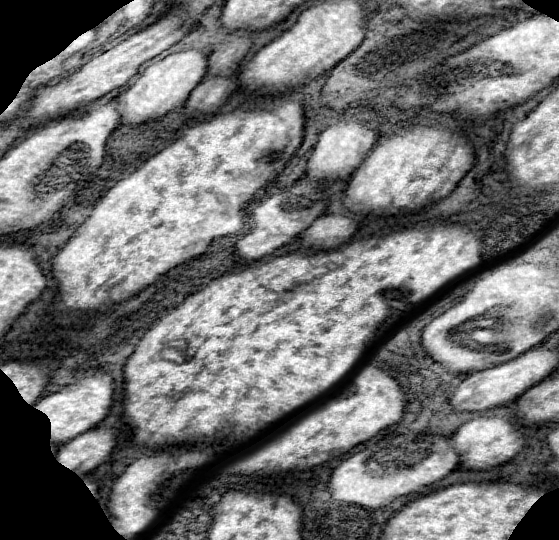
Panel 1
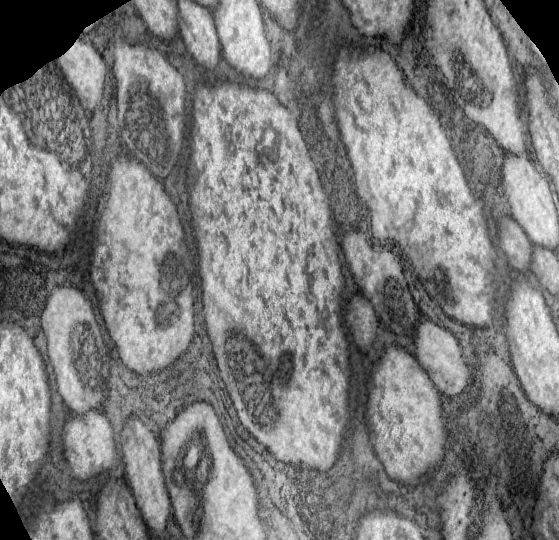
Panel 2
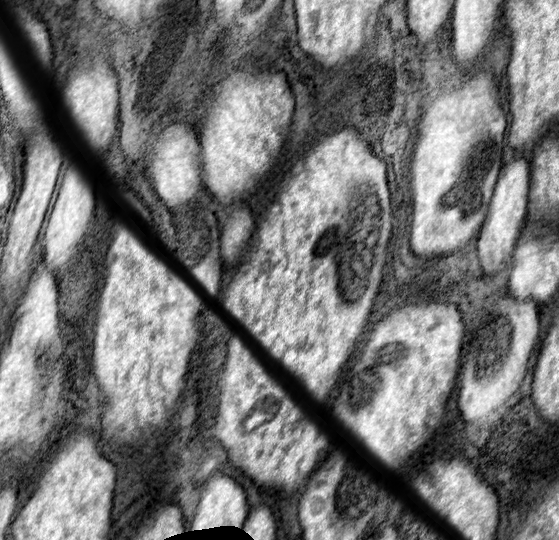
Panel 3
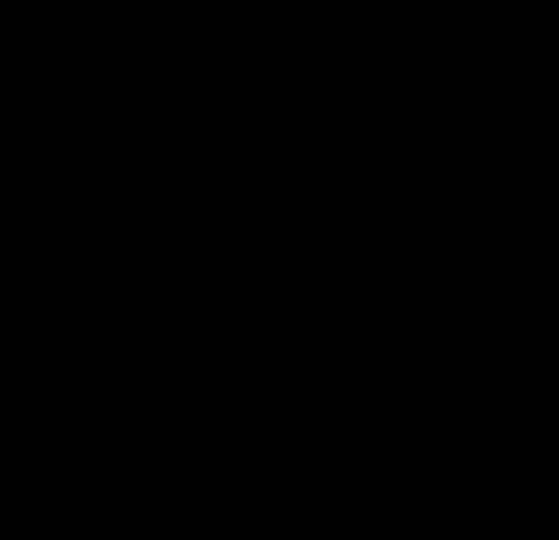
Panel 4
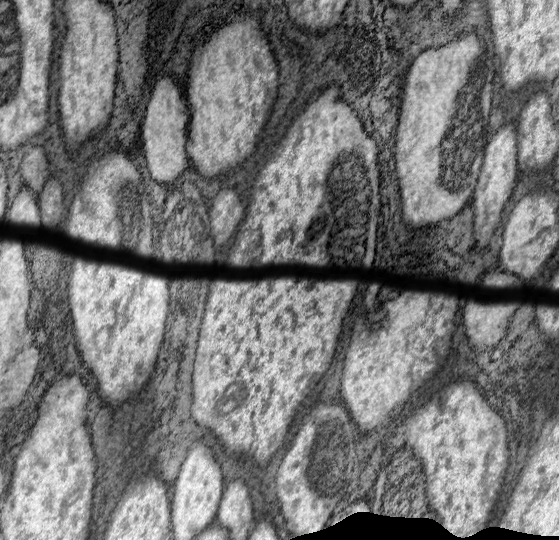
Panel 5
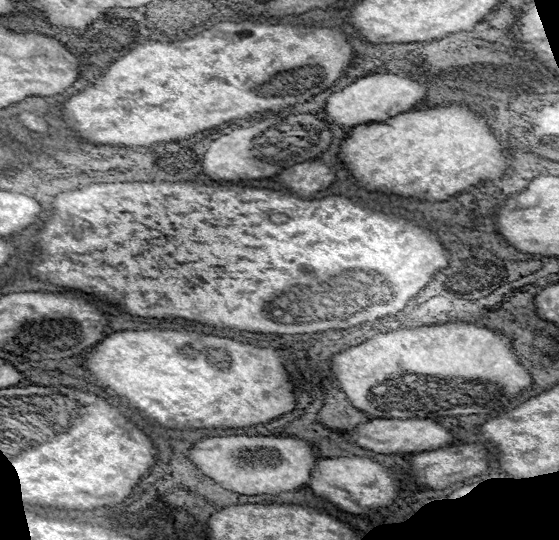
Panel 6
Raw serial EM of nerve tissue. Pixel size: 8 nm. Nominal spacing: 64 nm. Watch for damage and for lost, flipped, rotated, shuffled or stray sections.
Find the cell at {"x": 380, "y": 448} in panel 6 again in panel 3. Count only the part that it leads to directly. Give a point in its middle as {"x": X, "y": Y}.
{"x": 497, "y": 238}

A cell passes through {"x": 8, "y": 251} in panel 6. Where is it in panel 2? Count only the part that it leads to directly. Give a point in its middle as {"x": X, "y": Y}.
{"x": 196, "y": 27}

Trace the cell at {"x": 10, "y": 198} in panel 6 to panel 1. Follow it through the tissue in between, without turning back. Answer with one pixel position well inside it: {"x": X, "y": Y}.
{"x": 65, "y": 416}

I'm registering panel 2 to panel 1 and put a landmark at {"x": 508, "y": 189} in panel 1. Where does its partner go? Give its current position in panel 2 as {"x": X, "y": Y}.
{"x": 358, "y": 503}

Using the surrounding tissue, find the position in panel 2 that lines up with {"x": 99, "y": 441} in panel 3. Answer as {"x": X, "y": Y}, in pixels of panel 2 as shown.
{"x": 387, "y": 49}

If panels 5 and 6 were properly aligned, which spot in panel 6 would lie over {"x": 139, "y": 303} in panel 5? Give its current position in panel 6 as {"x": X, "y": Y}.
{"x": 151, "y": 119}

